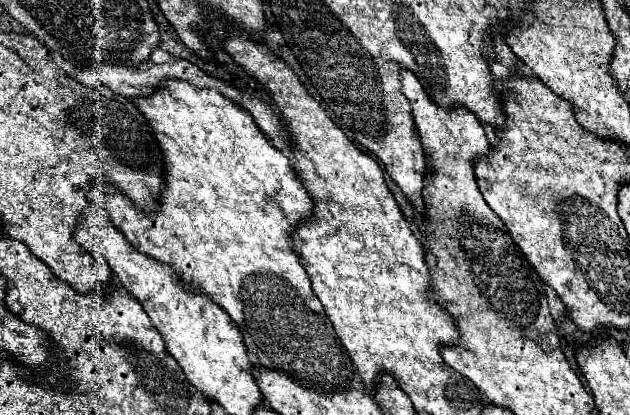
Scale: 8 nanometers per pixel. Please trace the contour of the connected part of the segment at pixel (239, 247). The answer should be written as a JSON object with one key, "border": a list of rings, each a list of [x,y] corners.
{"border":[[[166,80],[162,82],[152,96],[148,98],[134,98],[132,100],[136,104],[136,108],[146,116],[146,120],[150,122],[150,128],[152,128],[152,134],[162,150],[162,160],[164,160],[164,178],[166,178],[166,186],[162,188],[162,194],[158,198],[158,212],[144,212],[144,210],[138,210],[130,200],[128,196],[124,196],[114,184],[110,184],[110,180],[106,176],[96,176],[92,180],[92,190],[90,190],[90,200],[96,202],[100,208],[104,206],[106,212],[110,214],[114,226],[128,238],[128,242],[160,260],[160,262],[166,262],[170,264],[178,276],[192,288],[196,290],[202,290],[204,294],[208,294],[220,308],[224,308],[230,318],[236,322],[236,326],[240,328],[242,332],[242,338],[244,338],[244,344],[248,348],[250,354],[254,354],[254,360],[258,364],[264,364],[264,368],[278,368],[278,372],[284,372],[284,374],[290,374],[296,382],[300,382],[302,386],[310,386],[312,390],[316,392],[340,392],[340,390],[350,390],[350,388],[360,388],[360,378],[350,362],[350,356],[348,352],[344,350],[344,346],[340,344],[338,336],[334,334],[334,328],[330,324],[330,320],[326,318],[324,314],[324,308],[320,304],[320,300],[314,296],[312,288],[310,288],[310,280],[306,276],[306,270],[302,268],[302,264],[298,262],[298,258],[294,256],[294,252],[290,252],[290,232],[294,232],[294,228],[298,226],[298,222],[304,218],[310,216],[312,212],[312,200],[308,196],[308,192],[304,190],[302,182],[298,182],[292,166],[290,166],[290,160],[280,152],[276,150],[272,144],[268,144],[268,140],[264,138],[262,130],[256,126],[252,114],[242,108],[240,104],[228,100],[224,94],[220,94],[218,90],[210,90],[210,88],[196,88],[184,80]]]}

